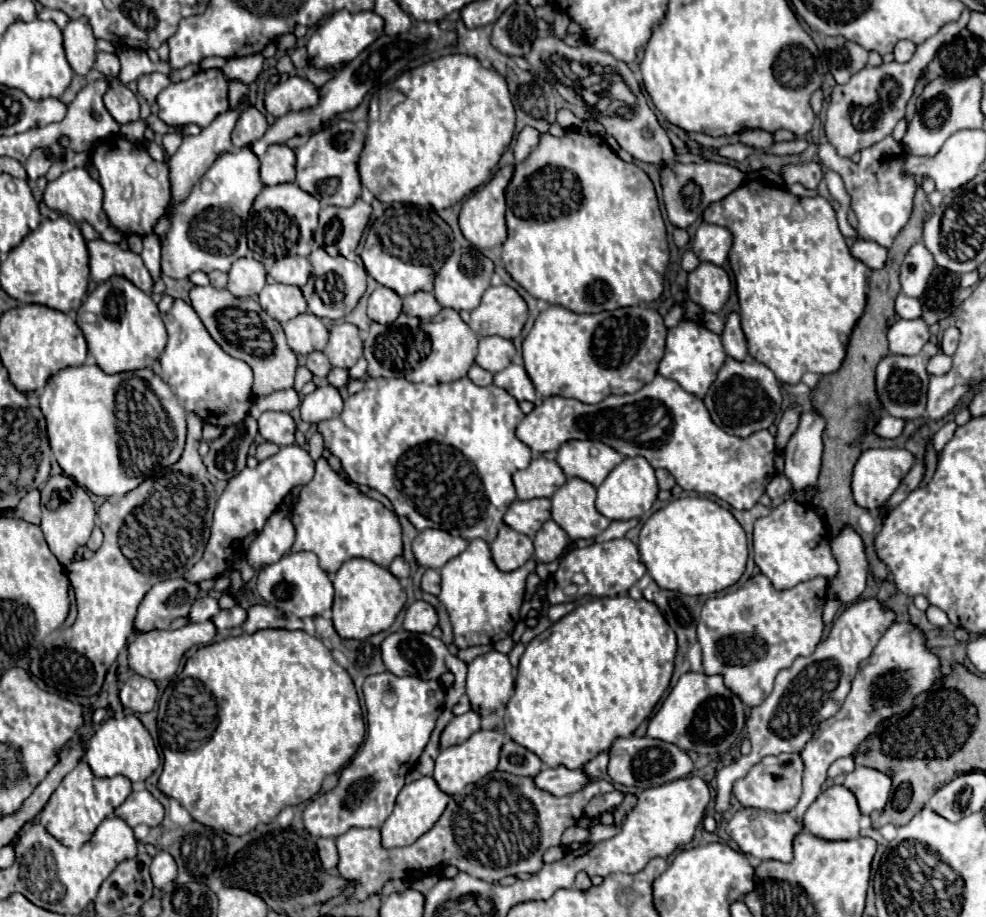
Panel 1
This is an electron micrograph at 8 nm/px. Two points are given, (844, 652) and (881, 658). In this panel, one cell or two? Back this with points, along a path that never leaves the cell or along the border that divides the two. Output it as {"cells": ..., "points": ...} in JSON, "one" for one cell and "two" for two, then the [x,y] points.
{"cells":"two","points":[[842,707],[848,693],[851,691],[852,681],[856,678],[860,663],[864,659],[868,659],[874,647],[882,638],[882,635],[896,622]]}

